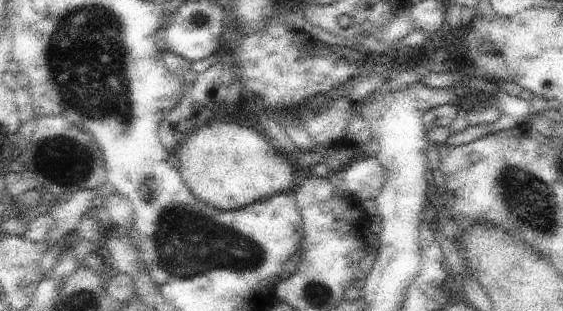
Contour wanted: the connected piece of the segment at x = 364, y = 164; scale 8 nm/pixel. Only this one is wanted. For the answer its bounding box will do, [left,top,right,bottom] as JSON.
[339,156,386,202]

